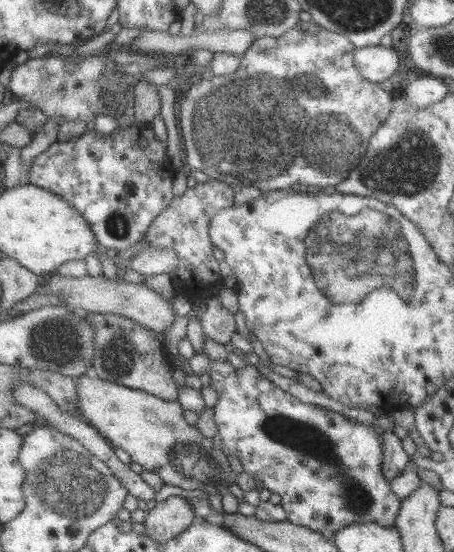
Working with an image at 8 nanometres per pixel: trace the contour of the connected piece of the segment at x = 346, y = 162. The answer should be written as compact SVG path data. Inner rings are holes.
M313 20L301 21L284 34L277 34L274 37L266 35L256 39L241 56L239 69L234 74L215 76L211 80L194 77L186 86L180 100L174 104L176 129L180 144L184 145L186 150L188 166L191 166L193 170L198 169L206 172L210 179L219 180L235 188L258 186L262 190L276 190L276 188L286 188L290 184L300 185L306 184L306 182L310 186L336 186L336 184L340 184L348 176L348 172L361 161L360 158L366 154L371 136L390 116L393 107L394 93L390 87L366 80L356 68L356 49L356 46L344 33L322 28ZM300 84L304 84L306 88L302 90Z

